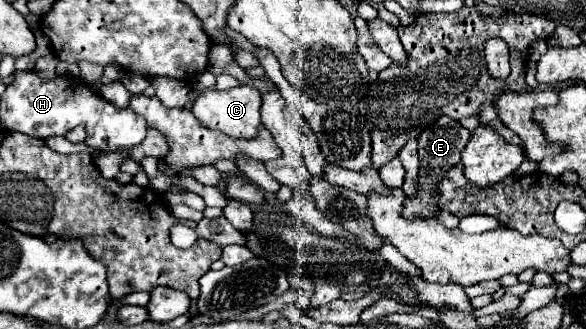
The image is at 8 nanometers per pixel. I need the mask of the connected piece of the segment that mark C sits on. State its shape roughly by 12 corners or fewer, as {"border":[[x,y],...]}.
{"border":[[205,90],[193,116],[231,138],[255,138],[261,94]]}

